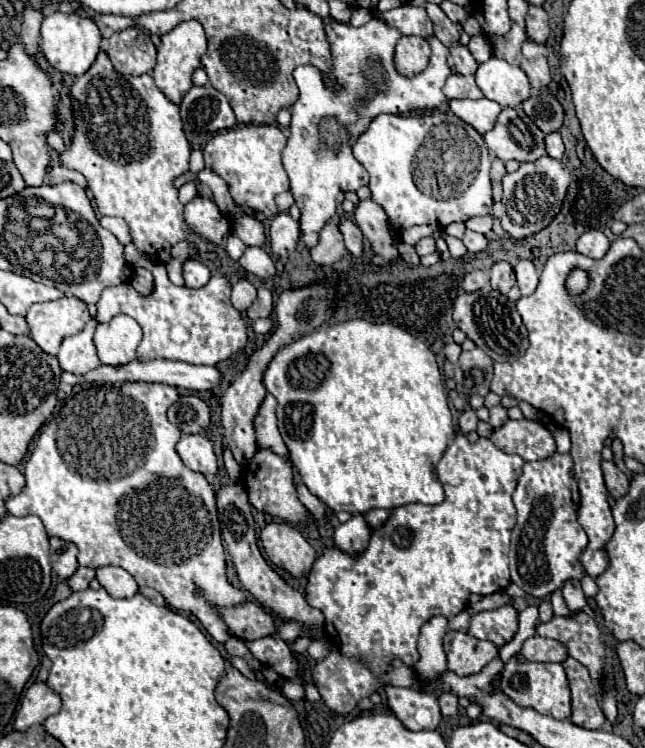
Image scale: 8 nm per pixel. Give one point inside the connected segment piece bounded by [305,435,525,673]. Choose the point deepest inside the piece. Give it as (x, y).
(427, 560)

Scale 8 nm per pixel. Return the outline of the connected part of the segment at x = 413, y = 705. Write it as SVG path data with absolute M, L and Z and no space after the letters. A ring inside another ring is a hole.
M385 687L387 703L399 721L411 731L435 729L441 721L441 711L435 695L419 693L413 689Z

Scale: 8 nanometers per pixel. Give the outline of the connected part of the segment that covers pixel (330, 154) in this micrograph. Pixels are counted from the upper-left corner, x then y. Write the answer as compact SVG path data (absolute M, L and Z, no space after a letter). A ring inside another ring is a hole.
M371 19L363 27L329 21L325 25L331 43L331 71L323 73L313 65L299 65L295 81L299 85L299 99L291 107L289 139L283 149L283 167L291 181L291 195L301 211L299 227L301 239L307 249L317 245L321 229L337 213L337 193L341 187L363 187L369 183L367 171L353 157L351 145L357 135L381 113L405 115L411 111L425 111L441 107L447 97L443 95L445 79L451 75L447 65L449 49L433 35L429 37L431 59L427 69L413 77L395 71L393 55L395 43L401 37L397 29L387 27L379 19ZM325 77L339 89L331 89Z

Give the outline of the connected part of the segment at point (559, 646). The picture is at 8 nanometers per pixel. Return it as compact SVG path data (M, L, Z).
M533 635L523 643L523 647L517 653L517 657L521 661L563 663L569 657L569 653L567 653L567 647L561 641L555 641L555 639L549 639L549 637L541 637L541 635Z

